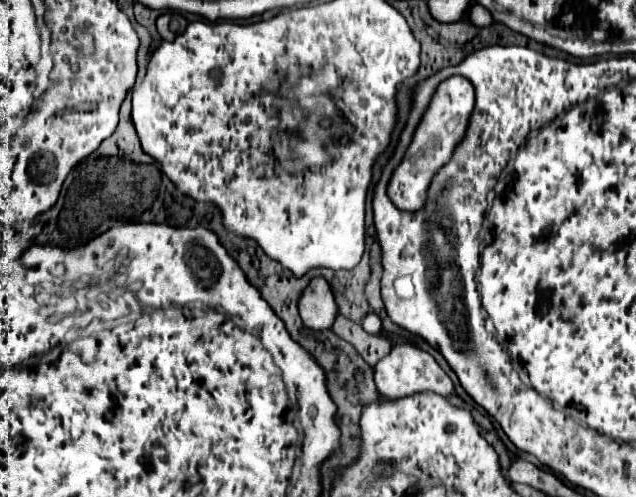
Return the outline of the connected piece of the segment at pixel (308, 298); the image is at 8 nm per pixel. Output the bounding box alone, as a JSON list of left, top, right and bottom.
[299,278,339,330]

